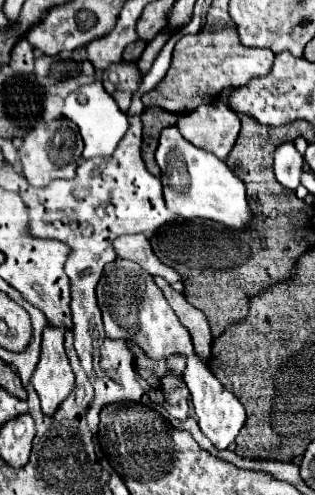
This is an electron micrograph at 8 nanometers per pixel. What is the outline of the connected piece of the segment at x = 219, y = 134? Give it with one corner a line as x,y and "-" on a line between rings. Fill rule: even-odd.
216,101
212,105
200,105
192,113
180,115
176,127
192,145
210,151
224,161
238,139
240,119
234,111
224,107
222,101

